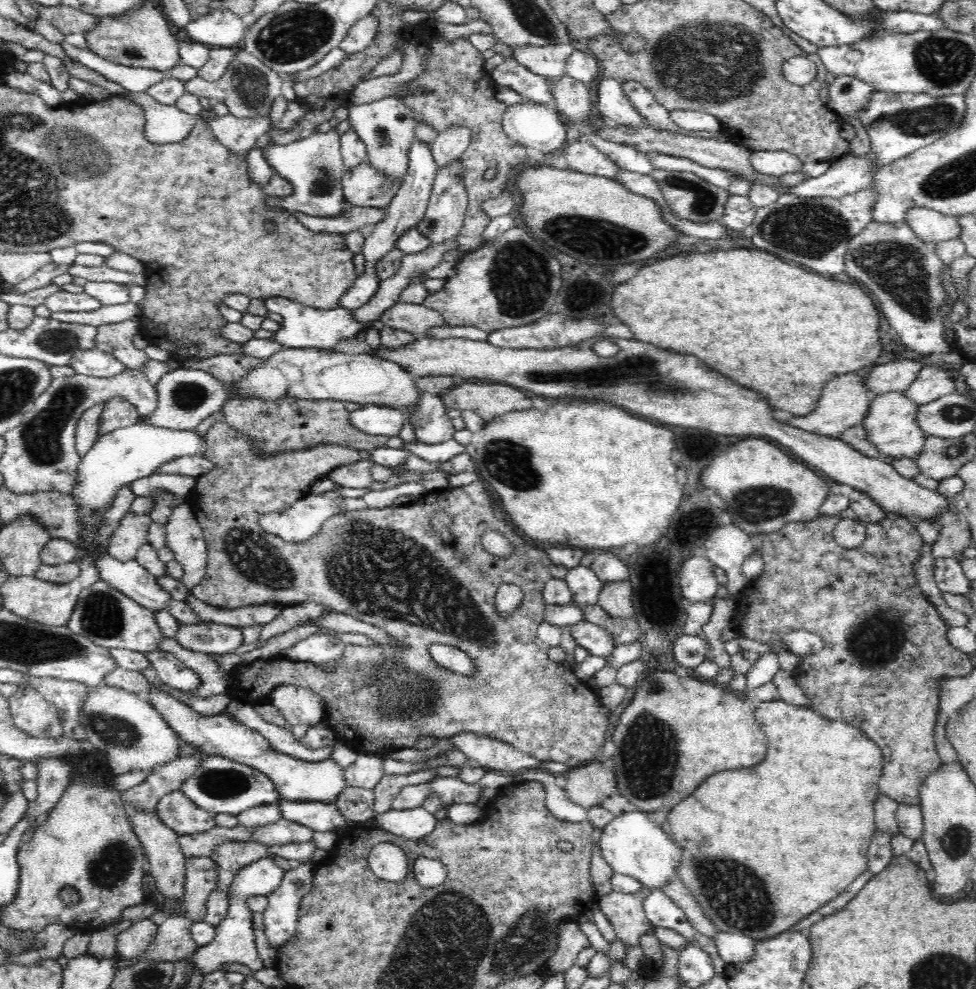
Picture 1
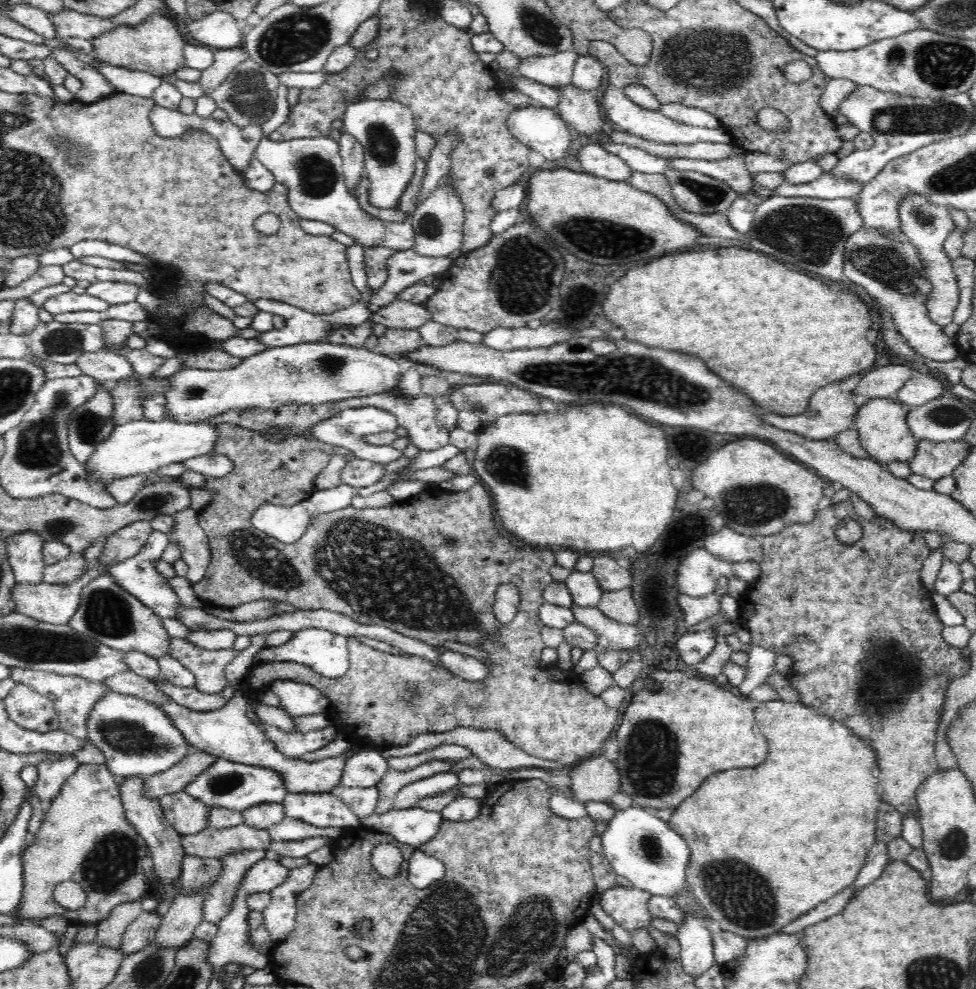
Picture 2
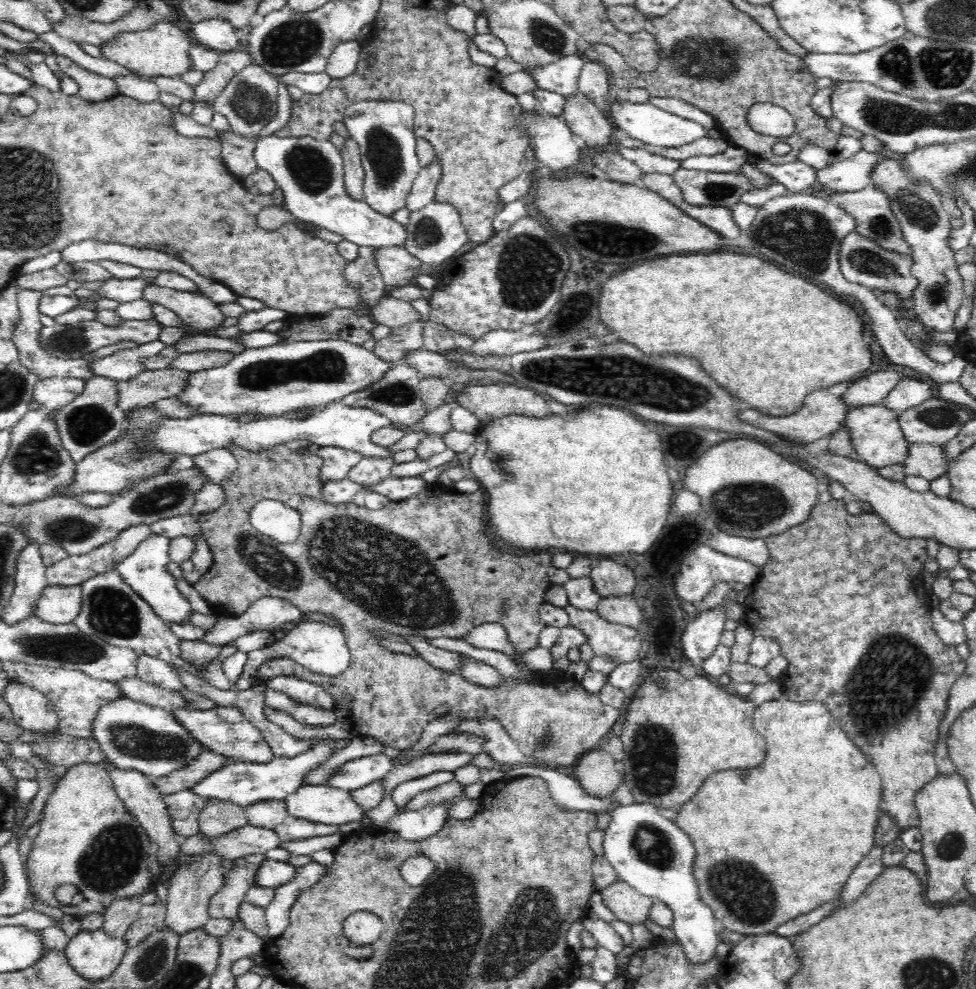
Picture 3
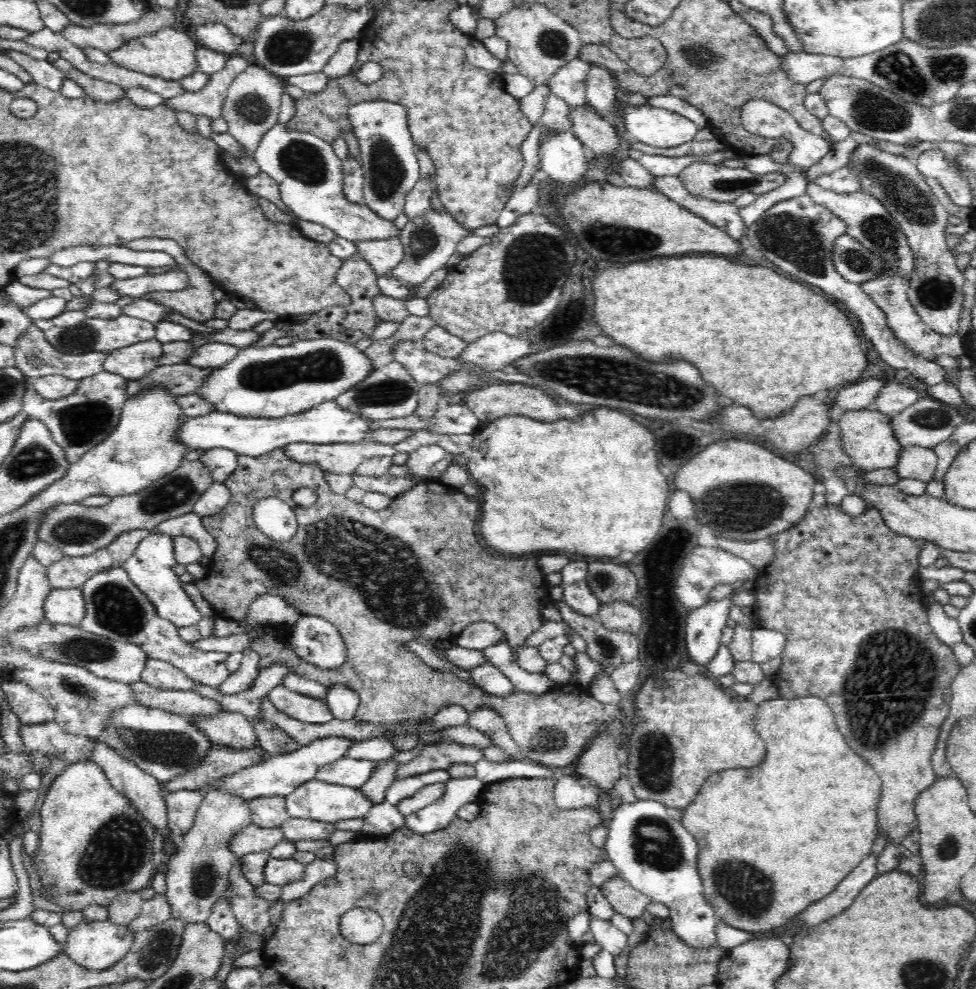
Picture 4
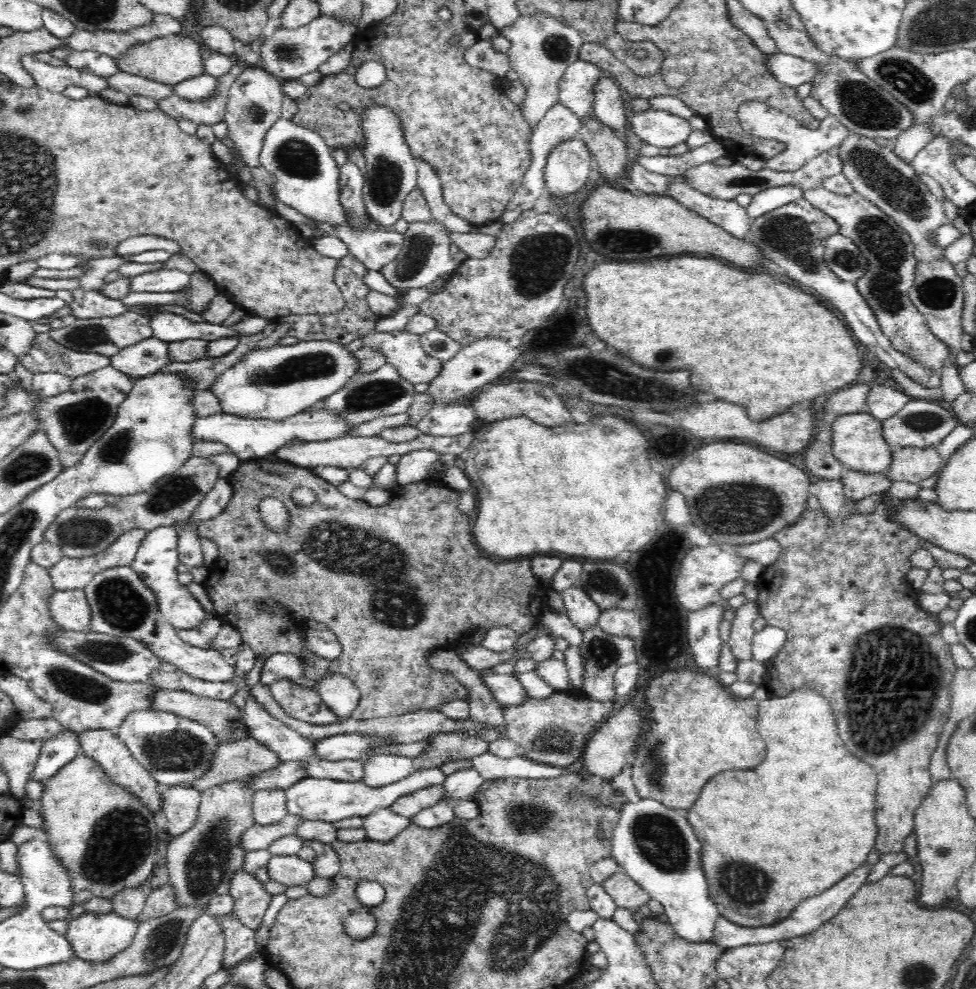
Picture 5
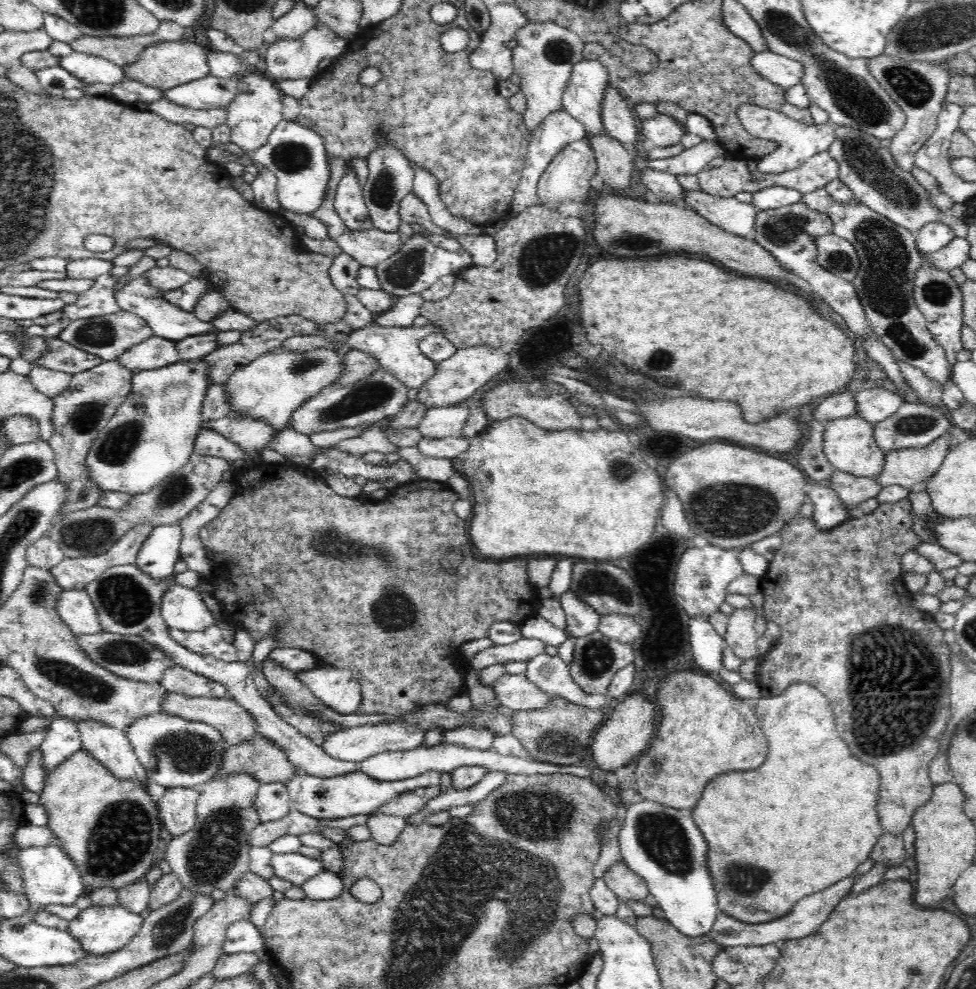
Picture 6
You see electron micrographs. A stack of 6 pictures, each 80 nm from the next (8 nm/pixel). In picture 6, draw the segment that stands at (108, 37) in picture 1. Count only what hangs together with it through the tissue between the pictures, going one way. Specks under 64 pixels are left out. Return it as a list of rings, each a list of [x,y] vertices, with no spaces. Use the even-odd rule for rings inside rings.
[[[178,40],[178,42],[158,42],[142,50],[142,56],[134,62],[124,66],[125,78],[137,80],[146,86],[166,90],[174,86],[180,86],[186,82],[192,82],[198,78],[210,75],[206,49],[196,42]]]

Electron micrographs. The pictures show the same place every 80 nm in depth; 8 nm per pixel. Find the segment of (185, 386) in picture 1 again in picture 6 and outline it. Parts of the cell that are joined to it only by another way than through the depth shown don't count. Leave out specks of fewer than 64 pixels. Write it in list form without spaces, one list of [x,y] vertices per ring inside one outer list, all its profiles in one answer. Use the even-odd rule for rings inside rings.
[[[280,348],[256,358],[224,382],[231,411],[266,421],[277,432],[284,430],[292,413],[310,398],[331,390],[333,382],[340,378],[344,358],[341,359],[337,351],[320,348],[306,353],[290,353],[290,350]]]

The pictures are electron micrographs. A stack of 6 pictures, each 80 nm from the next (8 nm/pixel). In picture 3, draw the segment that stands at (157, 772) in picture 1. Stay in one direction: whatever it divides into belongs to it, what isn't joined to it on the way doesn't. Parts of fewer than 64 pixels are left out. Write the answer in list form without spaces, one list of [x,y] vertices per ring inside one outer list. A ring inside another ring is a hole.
[[[204,748],[190,764],[186,764],[180,770],[170,772],[168,776],[158,778],[154,781],[156,789],[160,791],[162,796],[174,794],[181,790],[192,789],[198,782],[204,780],[206,776],[220,770],[222,766],[234,763],[235,760],[214,753],[210,749]]]

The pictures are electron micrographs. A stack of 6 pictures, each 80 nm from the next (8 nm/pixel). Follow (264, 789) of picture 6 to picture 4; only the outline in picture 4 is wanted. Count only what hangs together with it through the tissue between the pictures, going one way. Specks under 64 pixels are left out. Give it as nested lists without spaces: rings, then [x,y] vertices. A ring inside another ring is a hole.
[[[266,795],[251,798],[248,802],[252,823],[261,828],[276,828],[291,818],[285,804],[285,796]]]

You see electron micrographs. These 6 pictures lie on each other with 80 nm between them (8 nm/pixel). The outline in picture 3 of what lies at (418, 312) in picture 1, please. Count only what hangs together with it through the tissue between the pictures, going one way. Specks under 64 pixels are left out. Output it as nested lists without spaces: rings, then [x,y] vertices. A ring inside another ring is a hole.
[[[384,296],[372,308],[372,318],[377,324],[396,329],[421,319],[408,301]]]

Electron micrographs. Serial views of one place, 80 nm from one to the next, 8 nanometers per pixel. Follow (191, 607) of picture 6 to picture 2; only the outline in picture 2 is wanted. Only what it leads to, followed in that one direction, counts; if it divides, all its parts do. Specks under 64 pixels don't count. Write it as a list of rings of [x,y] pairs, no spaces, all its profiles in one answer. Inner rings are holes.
[[[152,530],[146,544],[141,546],[134,556],[118,562],[114,564],[112,568],[106,570],[106,573],[114,578],[116,584],[122,586],[126,592],[138,598],[142,604],[148,606],[148,608],[162,618],[176,618],[182,606],[178,595],[176,595],[176,592],[174,592],[174,589],[170,586],[168,578],[158,572],[156,565],[154,565],[156,562],[161,561],[160,556],[164,554],[164,550],[166,550],[169,541],[167,534],[159,530]]]

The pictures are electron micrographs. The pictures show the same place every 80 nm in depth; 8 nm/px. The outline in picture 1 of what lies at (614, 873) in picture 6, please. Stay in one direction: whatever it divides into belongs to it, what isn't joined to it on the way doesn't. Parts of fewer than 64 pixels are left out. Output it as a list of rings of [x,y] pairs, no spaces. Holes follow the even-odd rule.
[[[642,887],[634,894],[613,890],[598,898],[600,910],[612,923],[617,938],[626,946],[625,966],[632,971],[644,966],[646,959],[640,946],[640,936],[654,927],[646,918],[644,910],[643,902],[648,894],[650,889]]]

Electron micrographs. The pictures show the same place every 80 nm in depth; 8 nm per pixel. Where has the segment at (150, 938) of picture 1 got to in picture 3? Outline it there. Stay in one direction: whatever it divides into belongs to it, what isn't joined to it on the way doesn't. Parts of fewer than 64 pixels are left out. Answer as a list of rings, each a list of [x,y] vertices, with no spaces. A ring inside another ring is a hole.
[[[160,900],[154,904],[143,904],[138,918],[126,931],[125,940],[128,946],[138,946],[149,934],[165,925],[167,905]]]

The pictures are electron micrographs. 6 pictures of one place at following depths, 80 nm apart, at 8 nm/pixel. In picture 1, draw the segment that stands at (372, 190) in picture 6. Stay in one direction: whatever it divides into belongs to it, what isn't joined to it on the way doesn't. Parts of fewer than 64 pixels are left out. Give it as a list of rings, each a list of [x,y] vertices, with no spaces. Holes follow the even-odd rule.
[[[392,96],[392,98],[382,98],[360,106],[350,105],[347,111],[351,130],[358,133],[360,140],[365,142],[367,161],[372,168],[383,172],[389,178],[397,176],[399,180],[403,180],[408,172],[408,152],[415,136],[416,123],[412,109],[408,108],[398,96]]]

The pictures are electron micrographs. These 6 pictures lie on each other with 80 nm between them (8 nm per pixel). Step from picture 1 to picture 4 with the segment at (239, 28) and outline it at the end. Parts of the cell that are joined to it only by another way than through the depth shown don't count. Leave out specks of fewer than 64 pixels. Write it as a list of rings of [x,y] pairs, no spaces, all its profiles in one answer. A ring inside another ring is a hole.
[[[208,22],[196,25],[195,32],[199,46],[229,55],[236,53],[239,39],[225,24]]]

